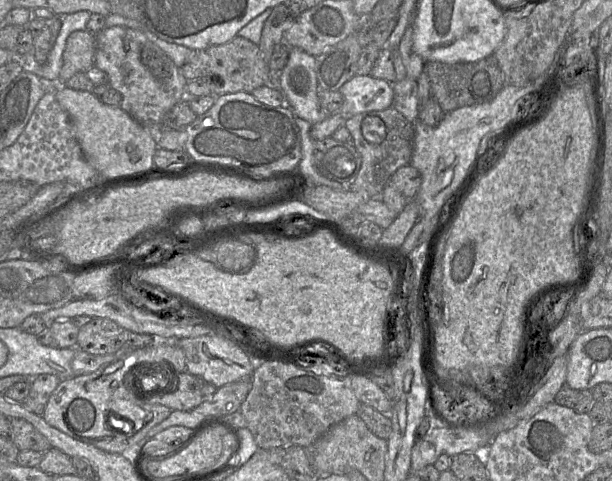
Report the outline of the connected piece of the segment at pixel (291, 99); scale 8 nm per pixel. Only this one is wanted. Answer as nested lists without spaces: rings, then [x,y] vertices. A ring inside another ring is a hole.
[[[290,47],[288,61],[279,73],[279,90],[294,115],[312,125],[330,115],[321,105],[317,85],[315,56],[298,47]]]

